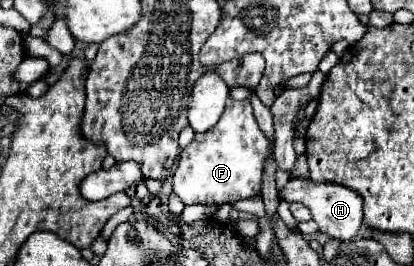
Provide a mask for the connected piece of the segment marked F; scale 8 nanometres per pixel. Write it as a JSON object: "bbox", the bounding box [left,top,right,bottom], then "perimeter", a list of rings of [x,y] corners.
{"bbox":[173,98,271,204],"perimeter":[[[229,98],[219,122],[211,130],[203,134],[195,134],[193,142],[181,150],[179,164],[173,174],[173,190],[185,204],[227,204],[227,202],[251,198],[261,192],[261,176],[269,152],[271,152],[271,144],[267,142],[265,134],[257,126],[251,102],[249,100],[237,102]]]}

